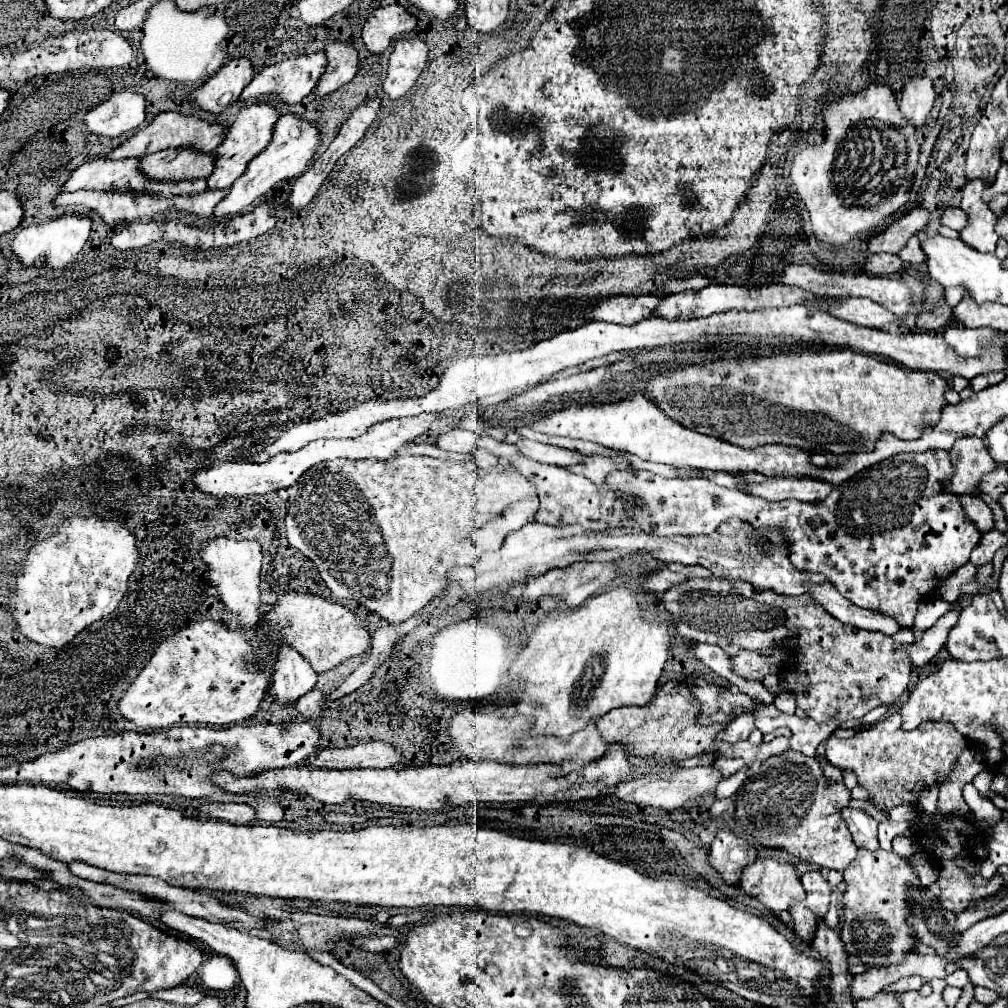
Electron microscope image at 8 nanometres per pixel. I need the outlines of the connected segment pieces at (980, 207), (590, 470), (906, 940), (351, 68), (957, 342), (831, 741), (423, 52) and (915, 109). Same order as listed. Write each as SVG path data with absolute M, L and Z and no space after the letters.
M972 180L962 190L960 208L964 210L966 218L970 218L970 222L966 224L966 230L960 232L960 240L966 242L968 246L974 246L974 250L994 252L996 240L1000 238L994 232L994 224L998 218L988 208L988 204L982 202L982 198L980 198L984 190L986 190L986 186L982 180Z
M586 454L582 458L580 464L576 466L568 466L568 470L572 474L582 474L588 480L592 480L596 486L602 486L602 482L606 482L606 474L614 472L614 470L634 470L632 464L618 456L618 458L608 458L608 456L598 456L598 454Z
M858 850L856 860L844 870L846 890L842 896L842 942L848 954L860 956L864 966L884 968L898 964L906 954L914 952L916 938L906 926L906 914L910 914L910 888L924 888L920 884L910 858L898 856L894 850Z
M330 42L324 48L328 56L326 72L322 74L320 82L316 84L316 96L326 96L328 92L334 92L342 84L350 82L358 72L358 50L352 46L352 42Z
M946 328L944 330L944 340L962 356L976 356L980 352L980 340L992 340L1002 336L1002 332L990 330L990 328Z
M890 714L890 718L876 722L870 730L856 732L850 740L842 740L834 734L828 736L824 748L826 758L834 766L850 768L858 778L864 778L858 780L858 784L868 788L870 802L876 810L888 814L894 806L916 804L926 786L940 786L968 744L948 722L924 722L916 730L904 732L898 728L898 714Z
M398 38L388 62L388 76L384 80L384 92L392 100L404 96L424 70L428 60L428 48L420 38Z
M924 74L912 76L904 88L900 98L900 110L906 118L910 118L916 130L922 130L926 114L930 114L934 104L934 86L932 80Z

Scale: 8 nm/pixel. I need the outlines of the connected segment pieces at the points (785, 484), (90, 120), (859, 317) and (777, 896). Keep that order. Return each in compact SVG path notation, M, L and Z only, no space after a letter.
M738 478L740 486L746 486L746 492L766 500L786 500L796 498L800 502L820 502L830 494L832 486L812 478L768 478L764 482L748 482Z
M124 90L110 100L92 108L86 118L86 130L100 136L122 136L136 130L146 120L146 98L138 92Z
M842 298L842 306L834 306L834 310L828 306L826 312L866 328L884 328L886 324L896 324L896 316L870 298Z
M758 858L740 876L740 888L760 900L776 916L786 914L794 900L804 898L804 888L792 864L778 864L772 858Z

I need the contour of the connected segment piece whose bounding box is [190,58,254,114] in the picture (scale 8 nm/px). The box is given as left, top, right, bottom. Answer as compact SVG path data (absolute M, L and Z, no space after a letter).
M234 58L226 66L222 66L216 76L212 76L202 88L190 94L190 100L198 108L218 114L238 100L238 94L242 94L252 76L252 62L248 58Z

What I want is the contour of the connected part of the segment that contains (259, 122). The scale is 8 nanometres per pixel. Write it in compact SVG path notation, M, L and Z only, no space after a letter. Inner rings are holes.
M258 102L258 104L246 106L240 112L240 116L234 120L234 124L230 124L226 140L216 148L216 168L208 178L208 186L214 190L230 188L234 180L246 172L248 162L256 158L260 150L266 150L266 146L270 144L272 132L274 132L274 122L278 122L278 118L280 118L280 110L274 104Z

